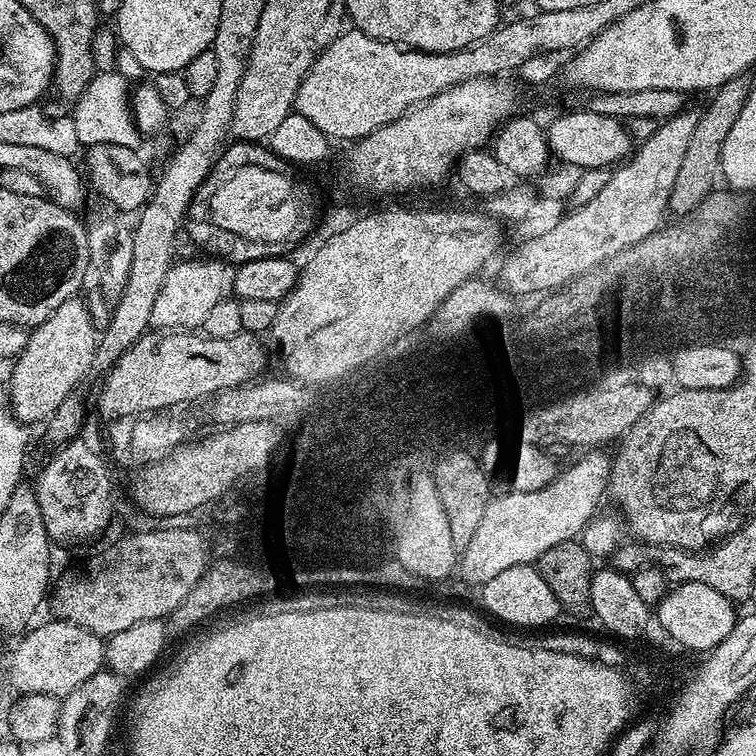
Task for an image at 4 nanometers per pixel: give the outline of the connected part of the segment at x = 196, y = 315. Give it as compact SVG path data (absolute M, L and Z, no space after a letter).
M212 256L202 258L204 259L177 261L167 272L151 310L150 324L155 329L185 331L199 329L203 327L212 307L233 293L231 265Z

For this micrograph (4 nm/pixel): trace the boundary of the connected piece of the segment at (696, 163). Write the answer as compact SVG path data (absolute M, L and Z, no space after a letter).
M744 73L724 83L711 93L712 101L702 108L698 126L694 126L694 134L690 138L686 154L682 157L682 167L678 169L678 174L674 178L674 190L670 190L668 212L673 217L681 217L692 212L717 187L722 146L726 142L726 134L730 134L730 126L734 126L738 114L742 114L742 106L746 106L746 98L752 87L749 78L750 76Z

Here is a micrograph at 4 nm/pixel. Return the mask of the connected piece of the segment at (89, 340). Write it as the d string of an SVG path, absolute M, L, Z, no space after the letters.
M73 298L62 302L50 318L43 320L41 324L35 325L29 331L28 341L22 350L22 354L17 356L11 365L12 377L6 381L8 399L12 402L12 414L25 426L33 426L39 422L47 421L48 417L66 402L66 398L77 391L80 379L84 375L92 372L92 363L96 357L96 345L98 343L98 328L92 316L88 312L87 303L83 299Z

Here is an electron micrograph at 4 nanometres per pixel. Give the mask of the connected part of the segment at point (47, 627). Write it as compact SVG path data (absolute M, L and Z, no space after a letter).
M48 618L45 624L37 628L29 627L17 640L20 641L8 664L8 680L20 694L33 692L63 698L82 686L82 682L102 671L106 664L105 641L68 620Z

